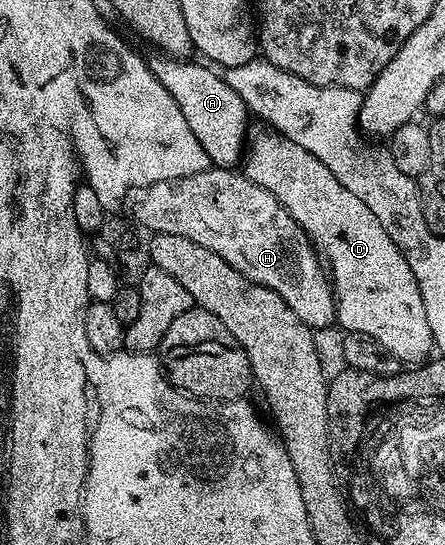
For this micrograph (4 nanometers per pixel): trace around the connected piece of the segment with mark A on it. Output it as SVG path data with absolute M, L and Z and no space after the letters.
M182 57L158 58L162 59L149 60L154 82L165 94L172 97L177 114L182 115L184 121L188 121L192 137L200 141L204 153L208 153L211 164L215 167L237 168L243 158L244 144L248 139L246 103L242 100L241 93L228 80L221 79L217 75L219 72L205 62L186 63L190 61Z

